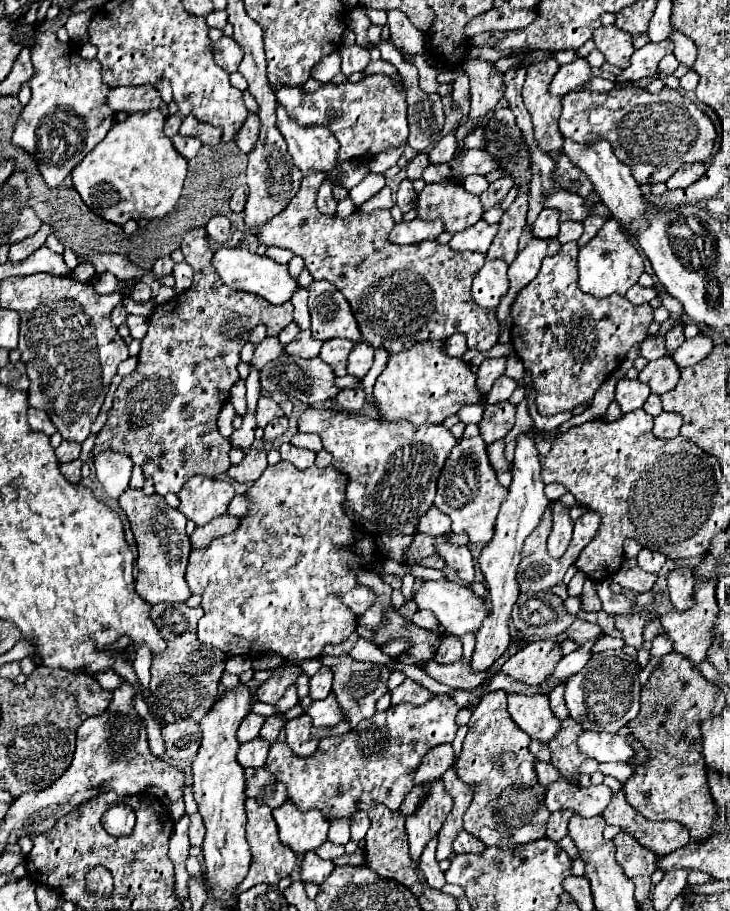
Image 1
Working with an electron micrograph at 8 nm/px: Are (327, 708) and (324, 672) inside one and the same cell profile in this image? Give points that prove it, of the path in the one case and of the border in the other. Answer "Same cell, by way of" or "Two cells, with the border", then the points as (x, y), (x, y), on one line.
Two cells, with the border (308, 695), (311, 696), (314, 700), (323, 700), (325, 699), (325, 697), (328, 697), (332, 692)

